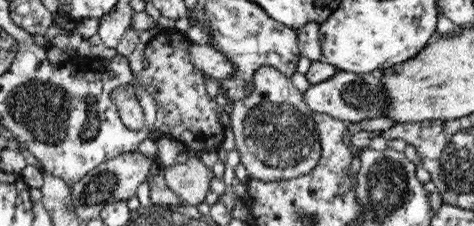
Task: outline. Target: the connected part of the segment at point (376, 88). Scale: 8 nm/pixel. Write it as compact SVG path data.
M377 69L369 73L353 73L339 71L321 83L310 84L302 93L305 104L314 112L327 114L337 121L348 125L363 121L374 121L379 117L389 118L388 93L382 84L383 70Z

